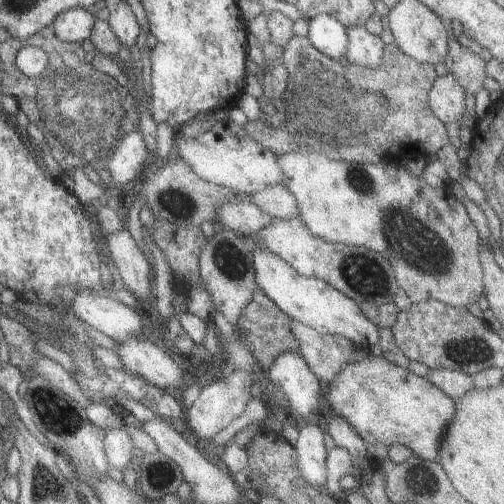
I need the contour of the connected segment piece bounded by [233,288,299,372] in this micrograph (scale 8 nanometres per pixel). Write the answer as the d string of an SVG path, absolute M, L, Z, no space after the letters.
M259 288L253 292L249 304L241 310L241 316L237 320L237 324L233 326L235 330L235 338L239 338L245 348L249 348L253 360L257 366L261 366L263 372L267 372L271 368L271 364L275 362L277 356L283 356L287 352L299 352L299 342L291 332L291 318L285 316L271 298L267 298Z

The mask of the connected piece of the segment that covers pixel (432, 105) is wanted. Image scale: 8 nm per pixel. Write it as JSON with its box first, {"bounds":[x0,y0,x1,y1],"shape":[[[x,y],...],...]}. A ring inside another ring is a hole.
{"bounds":[427,74,467,124],"shape":[[[453,74],[439,76],[435,84],[431,84],[427,104],[431,114],[443,124],[447,122],[461,124],[461,116],[467,112],[463,102],[465,102],[465,90],[455,82]]]}

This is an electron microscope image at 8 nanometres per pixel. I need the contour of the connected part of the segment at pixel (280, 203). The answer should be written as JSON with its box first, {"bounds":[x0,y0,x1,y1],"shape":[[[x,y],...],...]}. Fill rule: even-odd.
{"bounds":[247,184,299,220],"shape":[[[275,184],[275,186],[265,186],[263,190],[259,192],[253,192],[253,194],[247,194],[249,202],[253,202],[261,212],[267,212],[271,218],[279,218],[279,220],[289,220],[289,218],[295,218],[299,212],[297,212],[297,202],[295,198],[291,196],[291,192],[281,186],[281,184]]]}

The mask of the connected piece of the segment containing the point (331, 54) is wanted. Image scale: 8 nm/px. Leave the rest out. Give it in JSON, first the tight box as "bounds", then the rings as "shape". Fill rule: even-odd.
{"bounds":[307,14,347,60],"shape":[[[319,14],[307,22],[307,38],[313,48],[317,48],[327,58],[341,60],[347,50],[347,28],[339,24],[329,14]]]}

